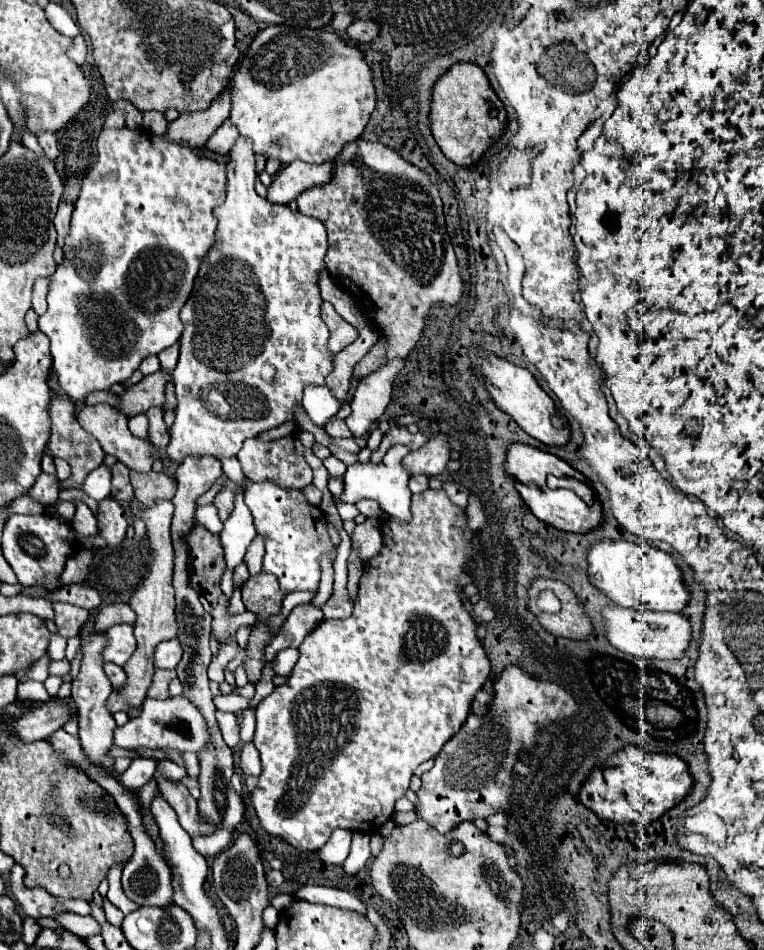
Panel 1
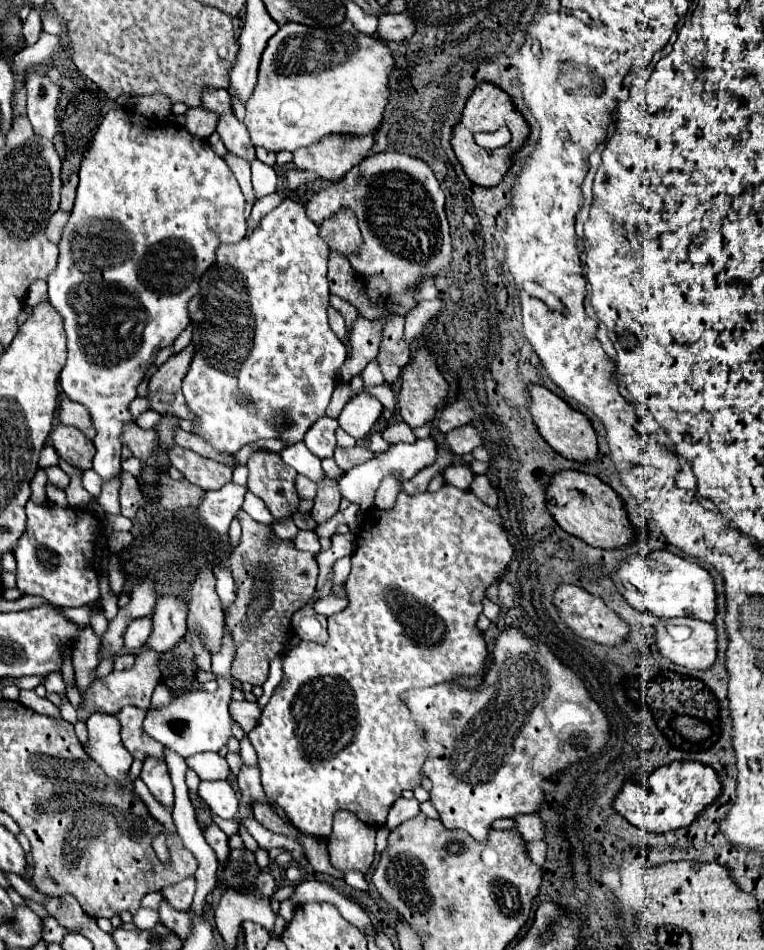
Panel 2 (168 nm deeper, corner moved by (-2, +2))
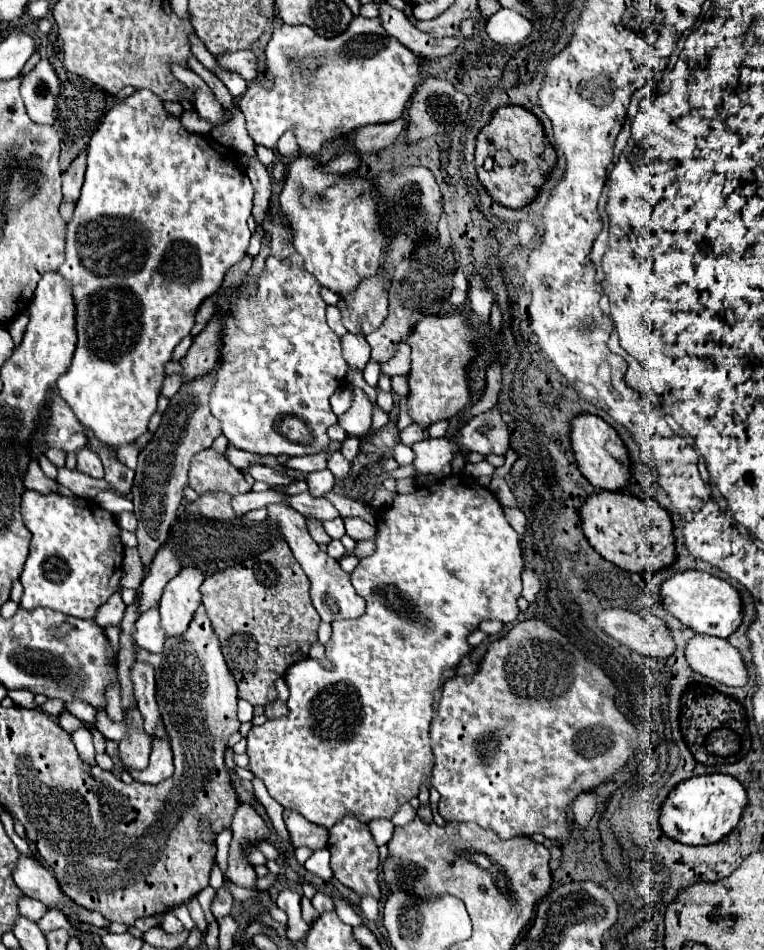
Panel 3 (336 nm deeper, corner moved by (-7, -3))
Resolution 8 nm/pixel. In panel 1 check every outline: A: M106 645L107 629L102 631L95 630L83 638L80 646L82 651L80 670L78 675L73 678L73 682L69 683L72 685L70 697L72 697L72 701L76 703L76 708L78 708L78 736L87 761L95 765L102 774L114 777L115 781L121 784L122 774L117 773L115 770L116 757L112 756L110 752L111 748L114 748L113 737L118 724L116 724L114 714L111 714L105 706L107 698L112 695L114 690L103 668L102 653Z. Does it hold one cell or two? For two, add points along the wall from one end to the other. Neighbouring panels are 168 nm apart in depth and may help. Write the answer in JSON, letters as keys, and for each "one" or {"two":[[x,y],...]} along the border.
{"A":"one"}

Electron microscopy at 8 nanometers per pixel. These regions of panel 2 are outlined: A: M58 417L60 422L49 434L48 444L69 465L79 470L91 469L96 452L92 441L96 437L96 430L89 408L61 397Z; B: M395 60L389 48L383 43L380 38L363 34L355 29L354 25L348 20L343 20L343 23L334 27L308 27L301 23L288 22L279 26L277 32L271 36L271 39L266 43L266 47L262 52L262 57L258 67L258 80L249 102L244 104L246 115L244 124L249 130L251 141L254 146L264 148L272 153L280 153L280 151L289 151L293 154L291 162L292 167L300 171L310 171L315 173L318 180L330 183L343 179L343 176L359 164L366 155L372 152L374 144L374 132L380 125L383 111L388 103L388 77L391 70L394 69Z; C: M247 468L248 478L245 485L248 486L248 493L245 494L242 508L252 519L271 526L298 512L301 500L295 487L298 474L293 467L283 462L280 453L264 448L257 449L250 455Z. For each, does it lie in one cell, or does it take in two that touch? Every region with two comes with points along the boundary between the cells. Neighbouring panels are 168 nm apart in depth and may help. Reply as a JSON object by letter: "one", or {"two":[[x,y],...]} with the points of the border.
{"A":{"two":[[60,422],[76,426],[92,439]]},"B":{"two":[[373,133],[368,132],[358,137],[329,134],[319,141],[292,153]]},"C":{"two":[[248,492],[253,492],[264,502],[264,505],[272,514],[274,522]]}}

